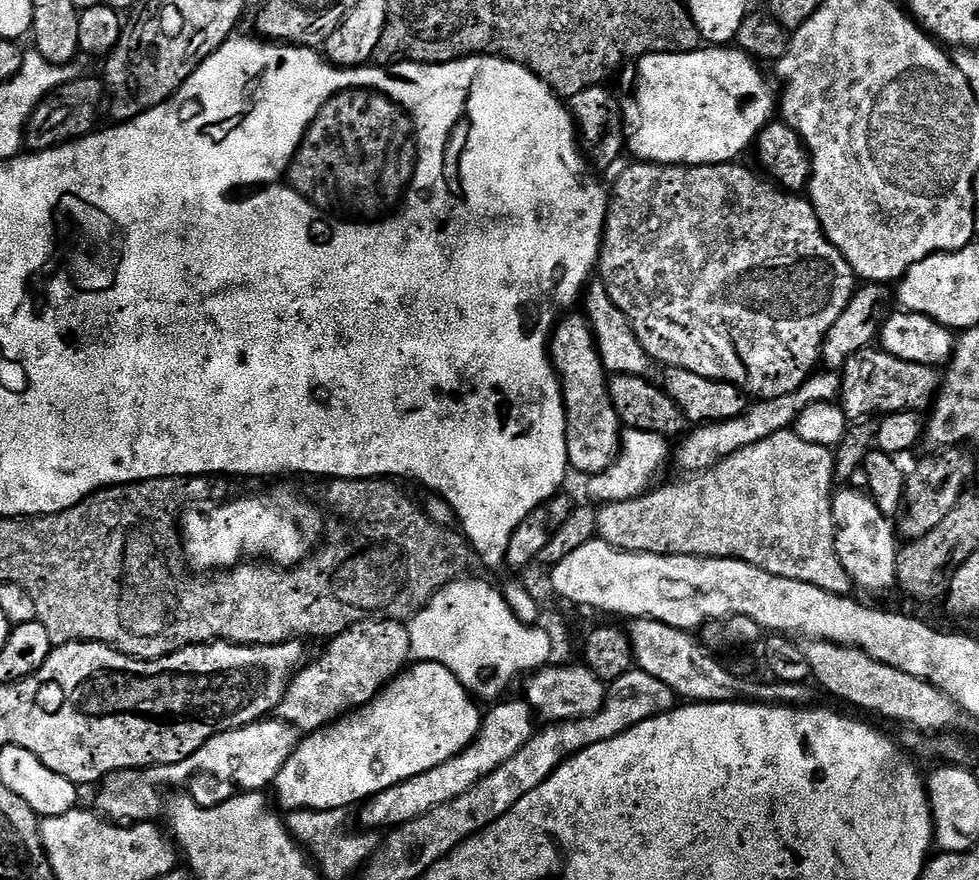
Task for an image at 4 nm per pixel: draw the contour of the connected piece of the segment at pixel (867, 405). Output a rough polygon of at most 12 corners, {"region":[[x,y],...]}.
{"region":[[873,346],[840,372],[849,421],[931,409],[933,365]]}

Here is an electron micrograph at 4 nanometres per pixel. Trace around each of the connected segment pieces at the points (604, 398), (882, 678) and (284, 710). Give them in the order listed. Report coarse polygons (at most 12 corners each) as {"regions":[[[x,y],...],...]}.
{"regions":[[[583,311],[557,323],[569,465],[597,476],[622,425]],[[810,639],[811,679],[844,704],[947,733],[960,707],[860,648]],[[399,620],[331,637],[279,719],[311,734],[363,708],[412,660]]]}

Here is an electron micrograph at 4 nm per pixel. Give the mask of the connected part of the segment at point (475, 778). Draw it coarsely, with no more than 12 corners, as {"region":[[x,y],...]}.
{"region":[[521,699],[493,703],[466,751],[363,801],[391,830],[466,794],[533,738]]}

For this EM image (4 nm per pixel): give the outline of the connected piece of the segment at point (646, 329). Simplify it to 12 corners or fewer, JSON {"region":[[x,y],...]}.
{"region":[[632,162],[598,276],[657,365],[796,392],[858,277],[740,162]]}

